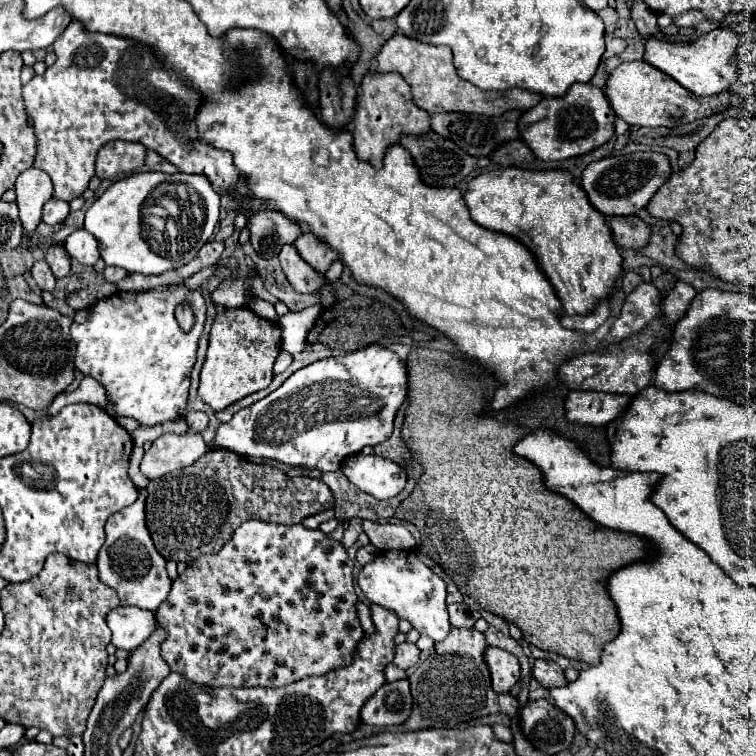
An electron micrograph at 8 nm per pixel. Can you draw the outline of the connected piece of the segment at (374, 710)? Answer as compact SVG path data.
M406 680L384 684L362 708L362 722L372 726L404 724L412 714L410 686Z

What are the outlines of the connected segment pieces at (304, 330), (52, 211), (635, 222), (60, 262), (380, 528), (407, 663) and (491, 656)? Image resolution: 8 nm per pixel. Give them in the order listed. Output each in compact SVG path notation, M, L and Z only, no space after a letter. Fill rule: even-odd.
M310 306L304 310L290 310L284 316L278 318L278 324L282 328L282 350L290 354L302 352L306 344L306 336L316 324L318 316L322 314L322 306Z
M50 198L44 204L44 210L42 210L42 222L50 224L50 226L56 226L56 224L62 224L68 214L70 214L68 202L58 200L58 198Z
M616 216L608 220L612 236L620 248L640 250L650 240L650 226L638 216Z
M50 244L48 250L46 250L46 262L50 264L54 276L60 280L60 278L66 278L70 274L70 256L68 252L64 250L62 244Z
M364 520L364 532L370 536L370 544L374 544L378 550L412 550L416 546L410 532L400 524Z
M402 642L396 646L396 656L394 656L394 664L408 670L410 666L414 666L420 658L420 650L416 644L412 642Z
M488 646L484 650L484 662L488 664L494 692L498 692L498 694L510 692L510 688L520 680L518 658L514 654L510 654L508 650Z

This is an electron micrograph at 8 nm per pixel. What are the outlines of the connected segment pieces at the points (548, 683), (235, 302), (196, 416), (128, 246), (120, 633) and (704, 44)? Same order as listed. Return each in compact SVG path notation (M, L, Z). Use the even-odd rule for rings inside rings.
M536 660L532 674L536 676L536 680L544 686L544 688L552 688L552 686L566 686L568 680L564 676L564 670L552 662L552 660Z
M222 280L218 290L212 292L214 304L220 304L224 308L242 308L248 306L246 296L250 290L244 286L242 280Z
M196 410L196 412L188 412L186 414L186 422L188 422L188 426L190 426L190 430L192 432L204 432L206 430L206 426L208 426L208 416L204 414L204 412L200 412L200 410Z
M140 172L114 182L100 198L96 198L96 202L86 210L84 228L98 240L98 250L106 266L118 266L126 272L162 274L166 270L174 270L188 264L196 256L196 252L210 240L214 232L218 212L220 196L206 176L188 176L182 172ZM160 184L168 184L168 192L180 202L180 216L176 220L180 234L172 240L162 228L162 218L146 216L146 210L152 204L152 190Z
M118 606L108 614L108 626L112 630L112 644L122 650L134 650L154 630L154 614L136 606Z
M716 28L692 44L666 44L660 40L648 40L644 46L644 60L654 68L662 70L664 74L668 74L670 78L674 78L678 84L682 84L696 96L718 94L728 90L730 84L734 84L738 78L738 68L732 62L738 48L736 40L740 40L740 36L726 28Z

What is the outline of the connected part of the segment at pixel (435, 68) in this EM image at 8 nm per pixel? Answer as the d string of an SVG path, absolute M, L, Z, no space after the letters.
M394 34L376 54L376 72L398 72L412 88L414 104L430 114L436 112L474 112L486 116L502 116L506 110L530 110L540 102L540 94L528 90L486 92L462 80L452 64L452 50L448 46L430 46L412 40L404 34Z

